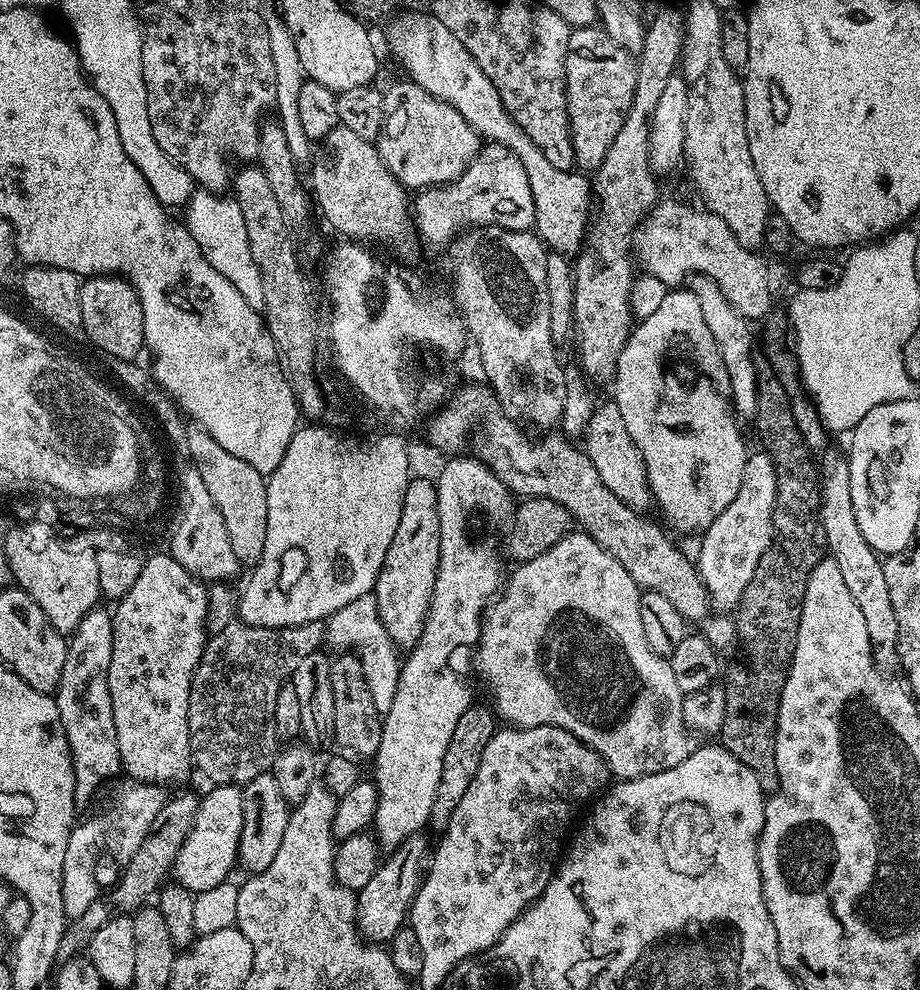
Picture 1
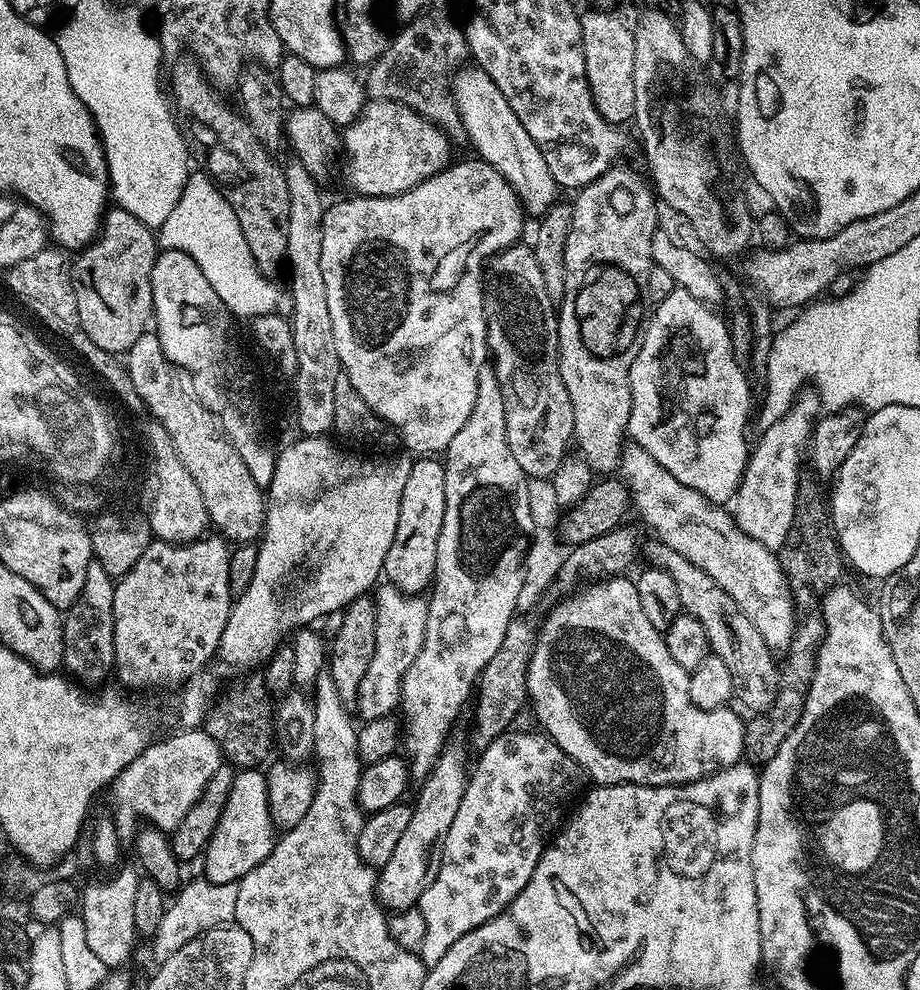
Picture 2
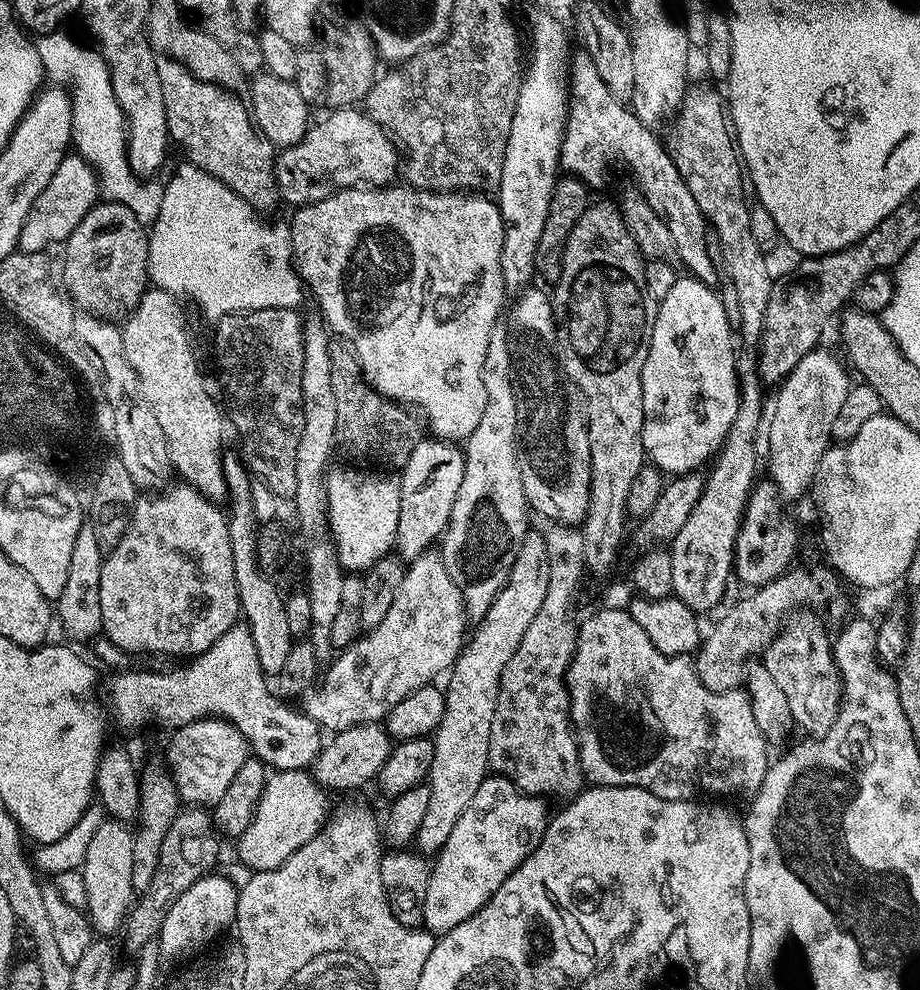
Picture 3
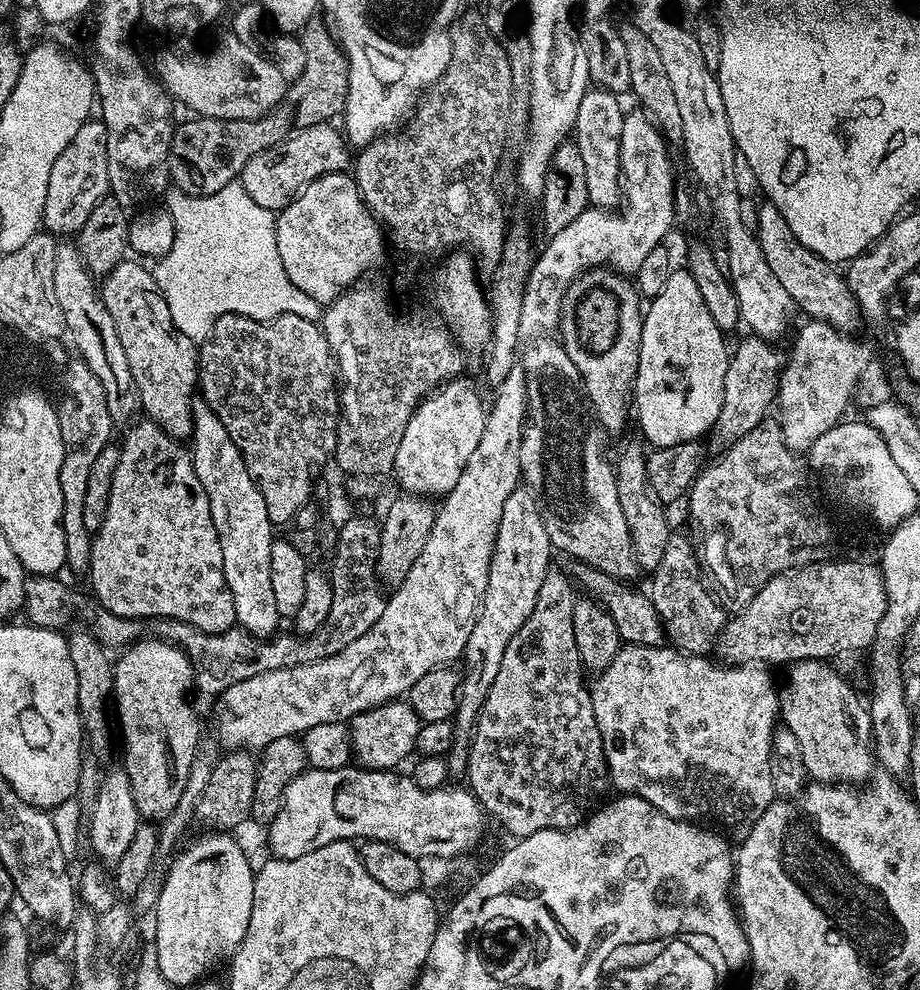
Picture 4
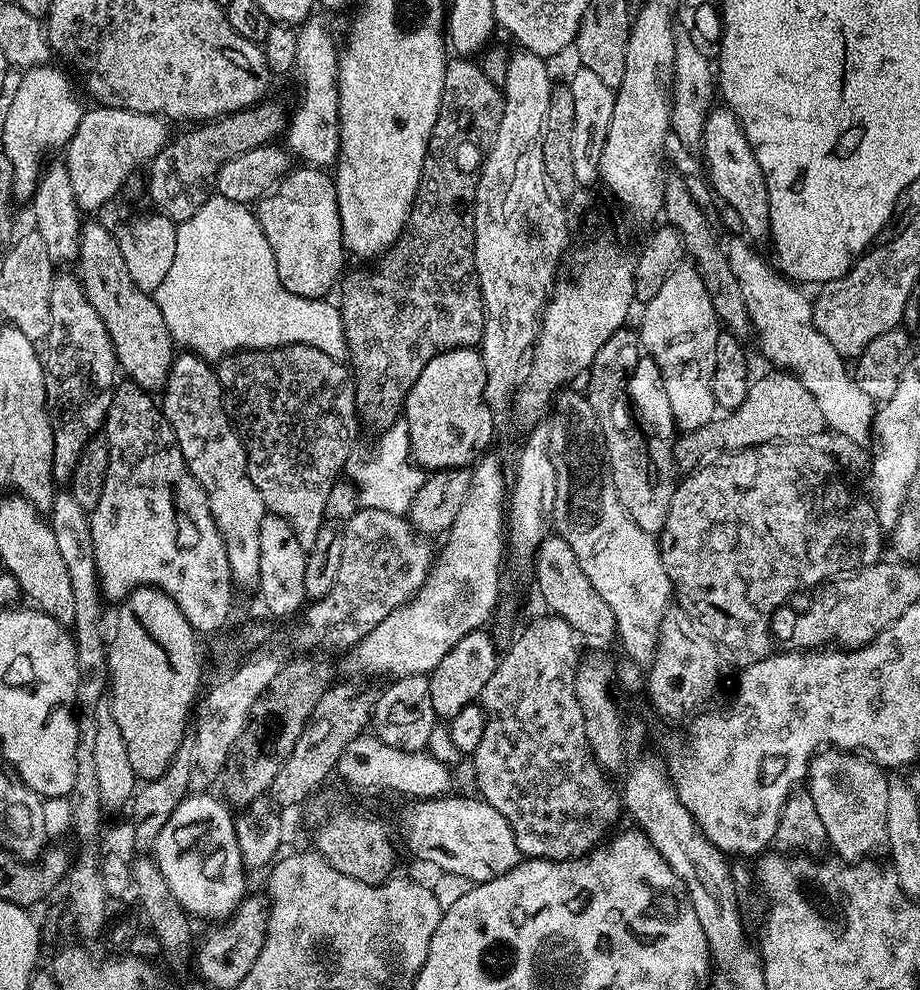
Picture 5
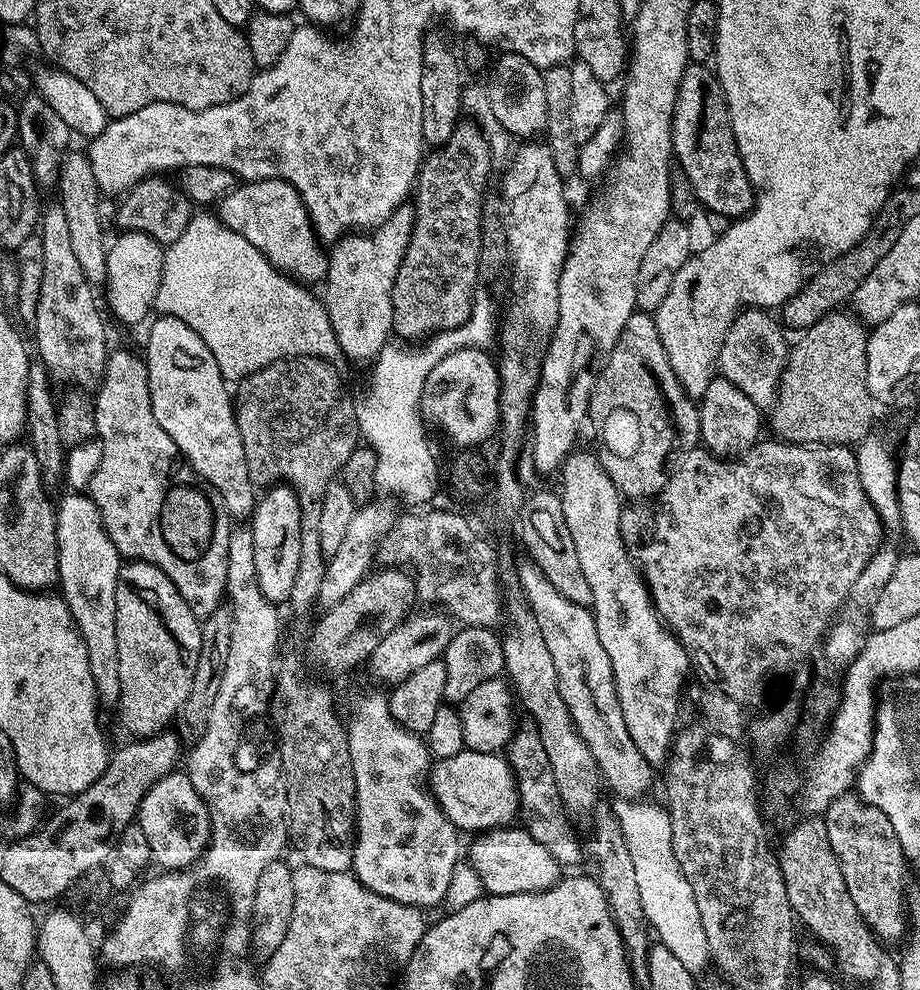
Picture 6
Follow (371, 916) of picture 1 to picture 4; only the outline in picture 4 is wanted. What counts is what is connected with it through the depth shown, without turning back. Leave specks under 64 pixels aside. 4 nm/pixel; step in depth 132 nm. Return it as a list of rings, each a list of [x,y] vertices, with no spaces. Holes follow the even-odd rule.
[[[527,486],[516,487],[510,498],[506,498],[506,506],[502,506],[502,522],[492,551],[486,594],[480,603],[474,630],[470,630],[470,638],[464,647],[460,701],[454,717],[456,734],[460,739],[453,744],[447,757],[449,773],[463,773],[468,767],[469,741],[464,738],[471,737],[476,727],[476,719],[486,702],[490,686],[494,686],[494,677],[498,675],[498,666],[502,666],[502,654],[506,654],[510,638],[522,630],[522,622],[530,618],[530,610],[534,610],[534,602],[538,602],[538,589],[553,563],[552,556],[554,549],[546,534],[542,505],[536,493]]]

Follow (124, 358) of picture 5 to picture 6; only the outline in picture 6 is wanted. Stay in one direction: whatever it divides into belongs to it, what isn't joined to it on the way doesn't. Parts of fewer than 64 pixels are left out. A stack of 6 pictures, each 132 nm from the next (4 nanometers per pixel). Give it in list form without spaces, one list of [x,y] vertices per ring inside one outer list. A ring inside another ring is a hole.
[[[69,150],[64,153],[64,161],[60,167],[59,192],[58,202],[66,214],[66,222],[70,222],[72,249],[78,262],[82,262],[82,274],[86,274],[89,284],[103,285],[107,274],[108,249],[106,240],[103,240],[106,224],[100,219],[102,193],[94,178],[94,166],[90,166],[90,158],[83,151]]]

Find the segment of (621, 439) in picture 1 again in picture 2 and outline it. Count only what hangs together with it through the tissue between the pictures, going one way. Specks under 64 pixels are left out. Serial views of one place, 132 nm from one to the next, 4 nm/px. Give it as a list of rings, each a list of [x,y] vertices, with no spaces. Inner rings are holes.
[[[628,442],[620,449],[619,479],[628,487],[631,507],[648,523],[651,535],[670,550],[678,550],[682,558],[694,562],[738,602],[742,614],[754,622],[762,642],[780,654],[783,648],[792,648],[798,632],[796,602],[784,577],[780,557],[773,549],[750,538],[736,524],[727,507],[706,499],[698,490],[690,490],[666,466],[662,466],[642,446]]]

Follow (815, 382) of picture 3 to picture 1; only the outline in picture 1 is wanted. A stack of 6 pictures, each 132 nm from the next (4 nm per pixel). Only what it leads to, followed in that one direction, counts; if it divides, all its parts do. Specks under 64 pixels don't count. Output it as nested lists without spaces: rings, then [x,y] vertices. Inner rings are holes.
[[[753,451],[744,467],[742,486],[738,486],[734,502],[730,502],[699,537],[700,553],[695,553],[694,563],[717,609],[735,609],[746,586],[750,586],[750,578],[754,578],[754,570],[758,570],[762,554],[772,545],[776,470],[777,461],[767,452]]]

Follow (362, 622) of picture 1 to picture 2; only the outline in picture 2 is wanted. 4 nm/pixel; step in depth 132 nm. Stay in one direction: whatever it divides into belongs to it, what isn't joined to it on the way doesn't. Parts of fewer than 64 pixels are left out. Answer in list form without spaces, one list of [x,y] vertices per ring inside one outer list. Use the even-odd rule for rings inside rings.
[[[387,582],[377,583],[374,599],[378,618],[378,638],[374,646],[374,658],[370,661],[370,670],[366,670],[366,678],[360,680],[358,698],[354,705],[358,716],[360,711],[361,721],[390,716],[399,709],[402,678],[406,670],[410,670],[410,662],[418,658],[418,650],[422,650],[428,613],[428,601],[423,595],[399,592],[394,585]]]

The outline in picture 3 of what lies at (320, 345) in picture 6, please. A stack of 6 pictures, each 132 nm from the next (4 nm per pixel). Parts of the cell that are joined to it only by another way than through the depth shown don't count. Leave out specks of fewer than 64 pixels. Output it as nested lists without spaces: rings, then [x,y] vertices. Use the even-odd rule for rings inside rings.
[[[181,162],[176,173],[164,184],[162,206],[148,232],[148,278],[155,287],[177,298],[189,296],[209,322],[221,320],[231,312],[249,312],[267,308],[299,309],[305,291],[294,267],[292,238],[287,223],[267,224],[251,204],[247,204],[230,186],[203,172],[198,166]]]

